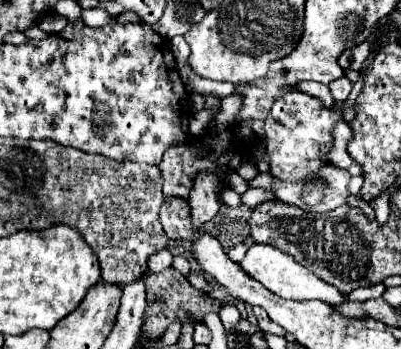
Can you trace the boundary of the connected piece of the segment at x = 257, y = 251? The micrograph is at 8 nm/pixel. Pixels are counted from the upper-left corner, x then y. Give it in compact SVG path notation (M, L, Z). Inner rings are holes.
M253 243L249 251L245 253L245 259L239 263L247 275L257 279L261 285L265 285L271 293L283 297L283 299L293 299L293 301L305 301L305 299L319 299L331 305L339 305L345 301L345 295L339 293L333 285L327 285L319 277L315 277L309 269L299 265L291 255L275 249L273 245L263 245L263 243Z

